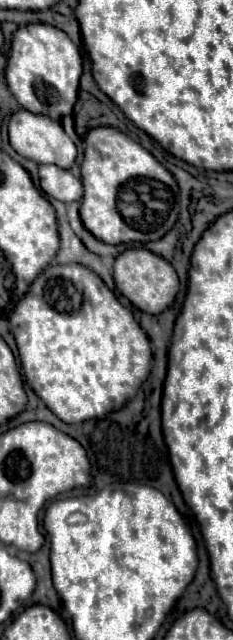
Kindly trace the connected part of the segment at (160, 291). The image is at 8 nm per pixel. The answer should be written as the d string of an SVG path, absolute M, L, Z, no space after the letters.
M127 249L125 253L121 253L113 265L113 279L117 291L123 297L127 297L137 309L151 315L159 315L161 311L165 311L179 291L179 277L175 269L163 257L147 249Z

